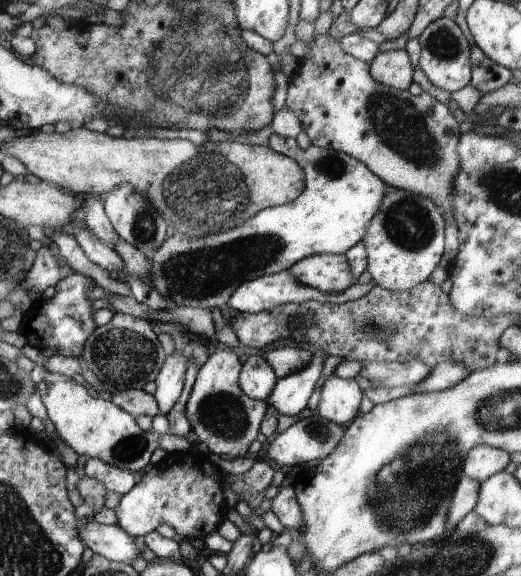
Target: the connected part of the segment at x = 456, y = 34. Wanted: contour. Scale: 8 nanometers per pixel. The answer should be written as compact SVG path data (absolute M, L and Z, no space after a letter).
M441 17L434 20L418 36L418 40L422 46L418 65L435 86L454 93L471 84L473 61L470 59L470 45L454 19Z

